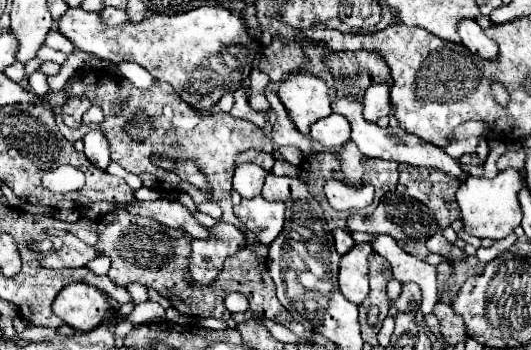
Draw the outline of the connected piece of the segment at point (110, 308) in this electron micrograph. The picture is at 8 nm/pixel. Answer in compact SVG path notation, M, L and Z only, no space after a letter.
M86 283L66 285L56 295L52 311L76 331L92 331L104 317L118 317L112 299Z

